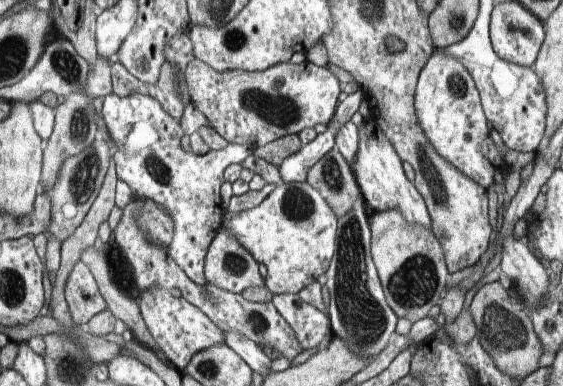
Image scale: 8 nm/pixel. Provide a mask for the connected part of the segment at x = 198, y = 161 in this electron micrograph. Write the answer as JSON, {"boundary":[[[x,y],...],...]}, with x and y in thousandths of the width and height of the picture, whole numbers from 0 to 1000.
{"boundary":[[[197,241],[183,254],[181,306],[201,383],[206,459],[218,466],[247,513],[275,518],[295,539],[311,575],[309,622],[300,663],[352,738],[362,738],[362,674],[382,609],[391,598],[396,549],[389,490],[400,472],[396,446],[407,425],[426,422],[449,402],[442,370],[407,370],[401,383],[371,391],[361,404],[323,386],[325,332],[318,308],[290,285],[290,275],[254,244],[224,251]]]}

